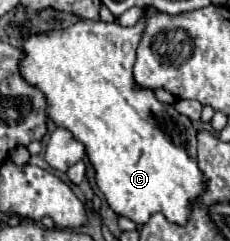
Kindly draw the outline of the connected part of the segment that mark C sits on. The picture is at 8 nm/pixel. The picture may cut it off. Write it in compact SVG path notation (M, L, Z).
M141 17L133 27L123 27L117 23L105 23L105 21L79 21L67 29L55 29L51 33L45 35L25 35L25 43L23 43L23 51L25 51L25 59L21 61L21 75L27 83L39 87L45 97L47 97L47 115L55 121L57 127L65 127L69 129L75 139L79 139L85 145L87 157L95 167L95 179L99 189L103 191L109 207L121 215L127 217L131 221L135 221L137 225L147 223L147 219L155 213L163 213L167 221L183 225L187 223L187 215L191 215L191 203L195 203L195 199L199 199L199 195L203 195L203 191L207 191L207 181L203 179L203 173L197 167L197 131L191 123L189 117L177 113L171 105L165 105L161 101L157 101L155 93L151 89L141 89L141 91L133 91L133 63L135 63L135 49L139 45L139 39L143 35L143 27L145 27L145 17Z

